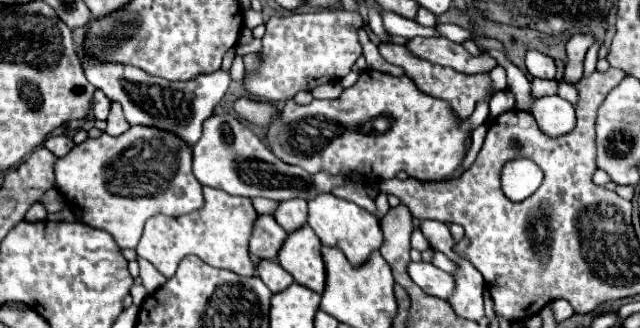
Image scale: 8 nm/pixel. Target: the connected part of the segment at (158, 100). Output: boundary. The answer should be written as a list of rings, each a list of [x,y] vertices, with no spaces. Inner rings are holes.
[[[82,25],[80,29],[74,29],[74,41],[76,41],[76,51],[82,61],[82,69],[86,79],[102,89],[108,99],[118,101],[124,109],[126,119],[130,125],[152,125],[160,127],[166,131],[176,133],[182,137],[186,143],[194,145],[200,135],[202,135],[202,123],[206,117],[212,115],[214,107],[220,103],[224,97],[228,85],[230,85],[230,71],[218,69],[216,73],[204,73],[200,77],[194,77],[192,81],[168,81],[162,77],[152,77],[148,73],[142,73],[134,65],[120,65],[120,63],[110,63],[110,61],[100,61],[92,57],[86,51],[86,39],[88,39],[88,25]]]

